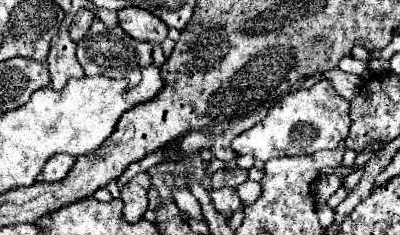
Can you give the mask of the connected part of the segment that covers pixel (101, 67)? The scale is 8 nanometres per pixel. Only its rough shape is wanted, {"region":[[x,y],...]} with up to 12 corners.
{"region":[[94,20],[78,42],[88,76],[136,86],[152,44]]}

